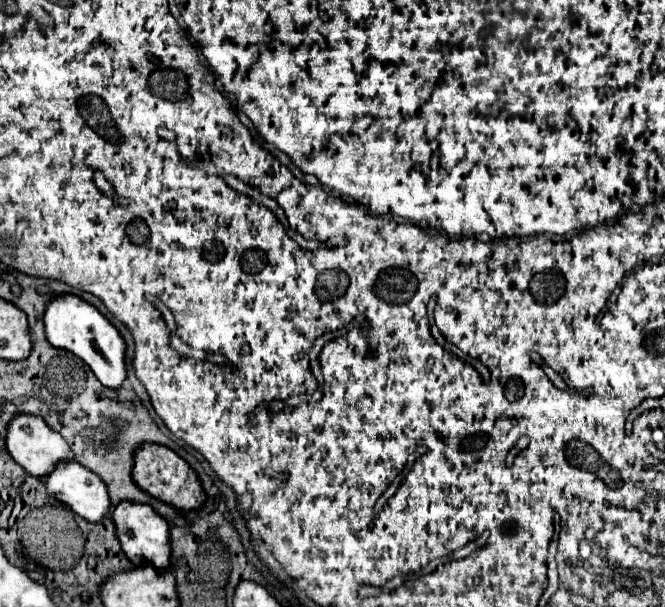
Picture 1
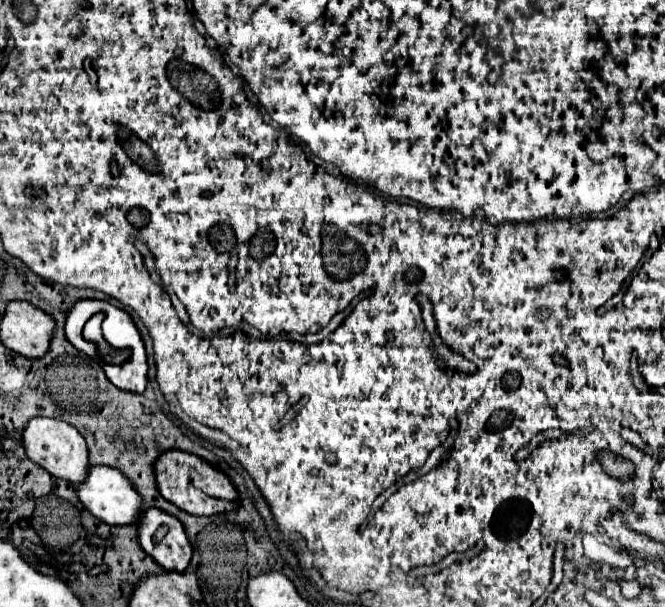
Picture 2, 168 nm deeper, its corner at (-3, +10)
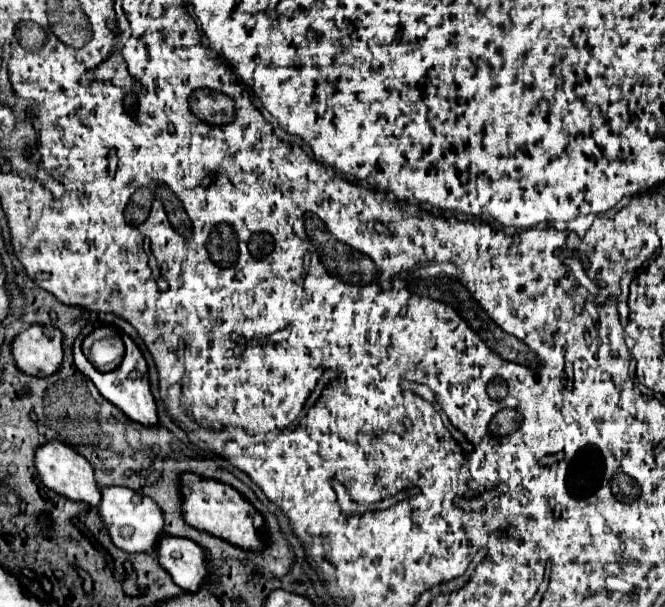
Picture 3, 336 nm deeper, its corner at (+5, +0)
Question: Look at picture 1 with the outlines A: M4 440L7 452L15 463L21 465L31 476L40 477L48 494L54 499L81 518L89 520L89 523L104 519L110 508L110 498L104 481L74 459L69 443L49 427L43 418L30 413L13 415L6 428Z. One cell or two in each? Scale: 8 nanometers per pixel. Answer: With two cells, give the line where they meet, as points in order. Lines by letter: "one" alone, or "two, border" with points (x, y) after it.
A: two, border (73, 459), (60, 460), (50, 471), (39, 476)

